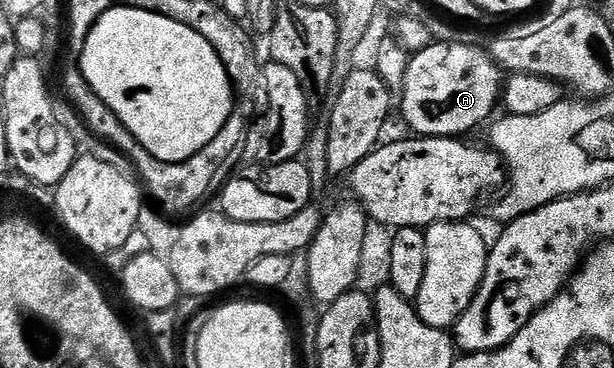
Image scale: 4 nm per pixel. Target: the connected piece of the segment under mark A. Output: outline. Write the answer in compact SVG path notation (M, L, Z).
M441 41L438 45L437 42L430 43L426 49L410 56L409 66L399 90L399 109L401 105L401 113L405 116L406 123L414 129L412 132L416 136L461 139L469 135L465 133L471 132L476 125L484 126L494 116L493 108L498 108L502 88L503 71L492 61L484 48L460 45L457 41Z

